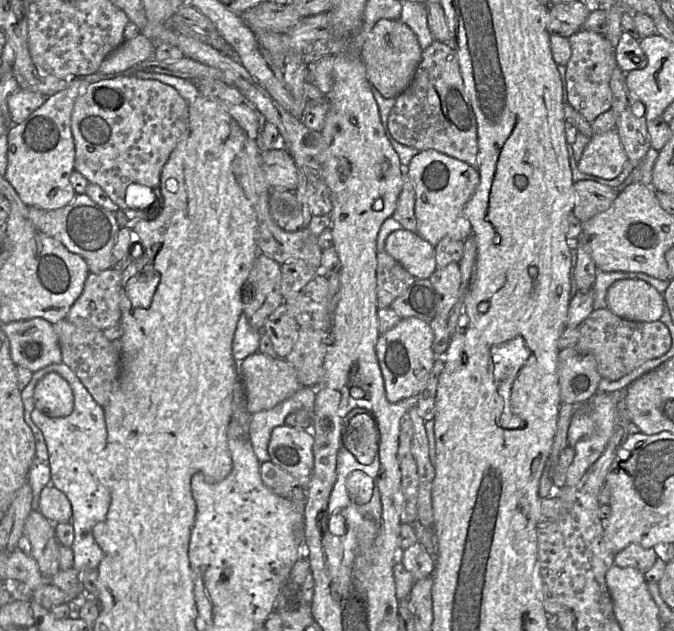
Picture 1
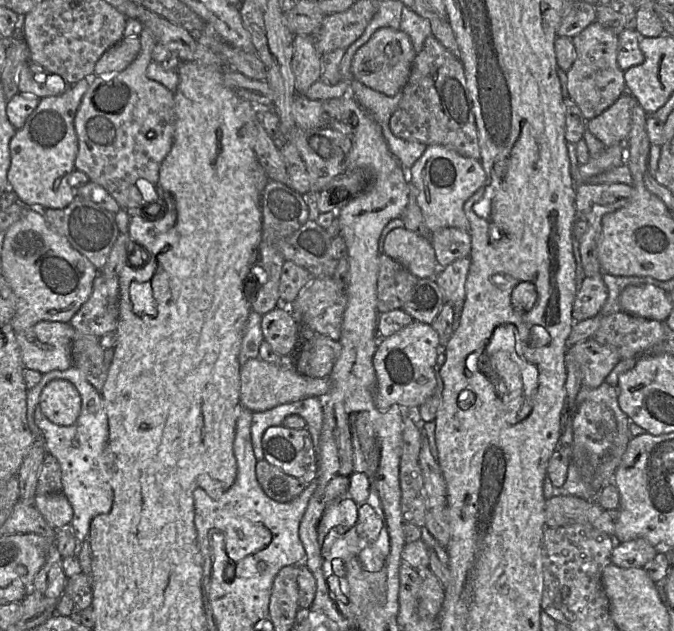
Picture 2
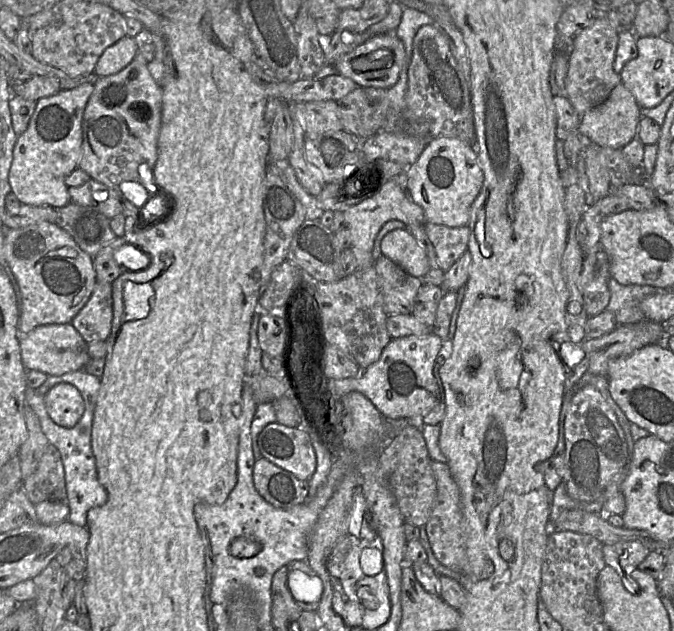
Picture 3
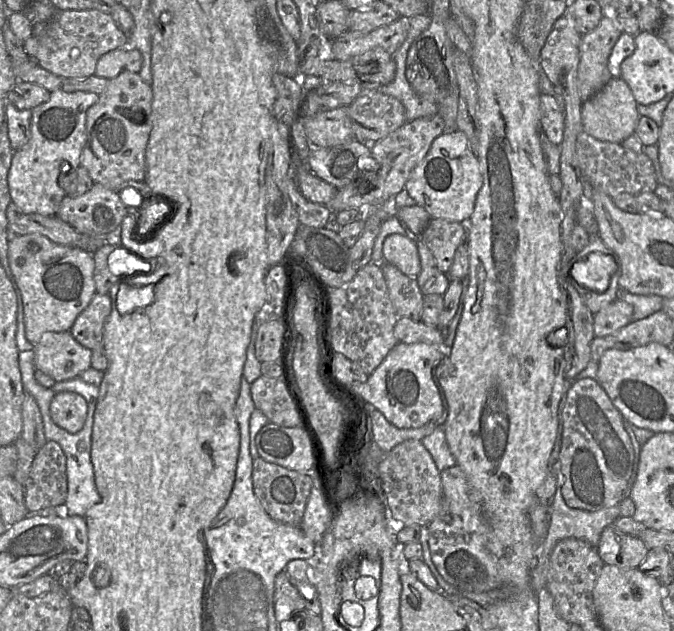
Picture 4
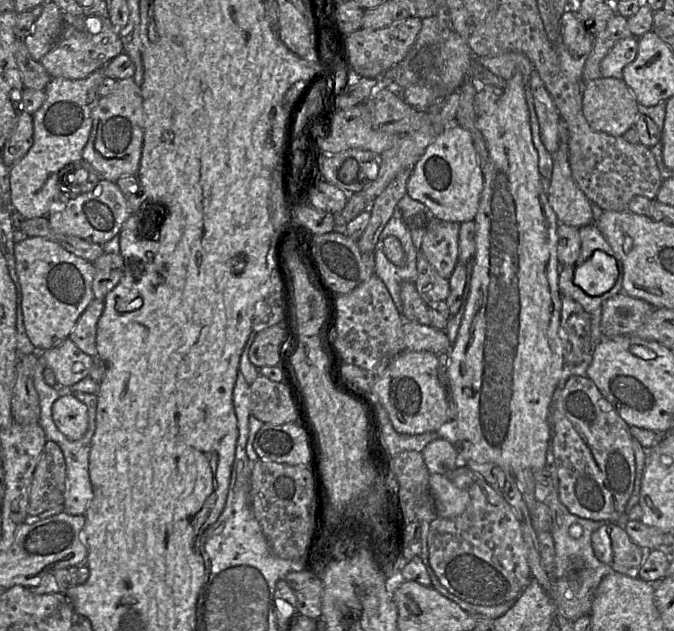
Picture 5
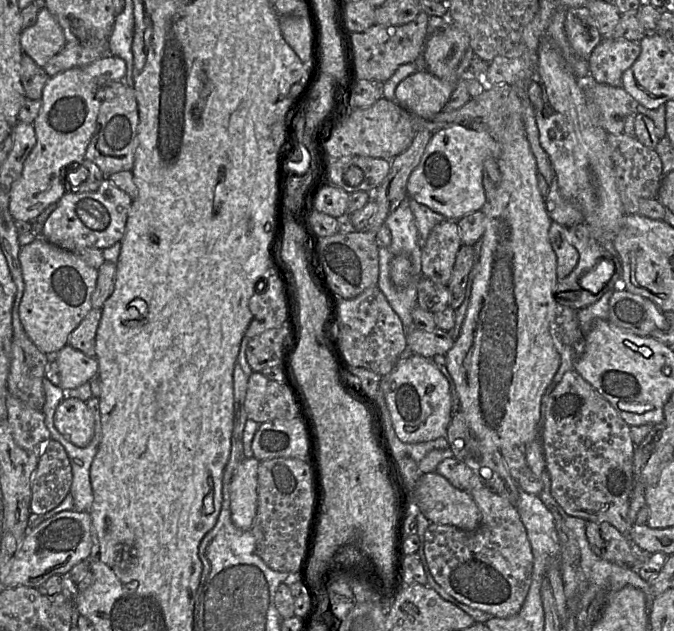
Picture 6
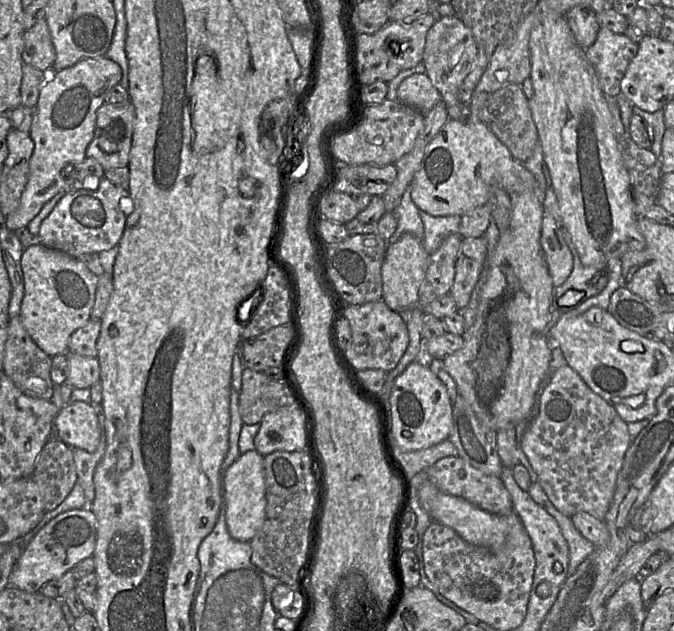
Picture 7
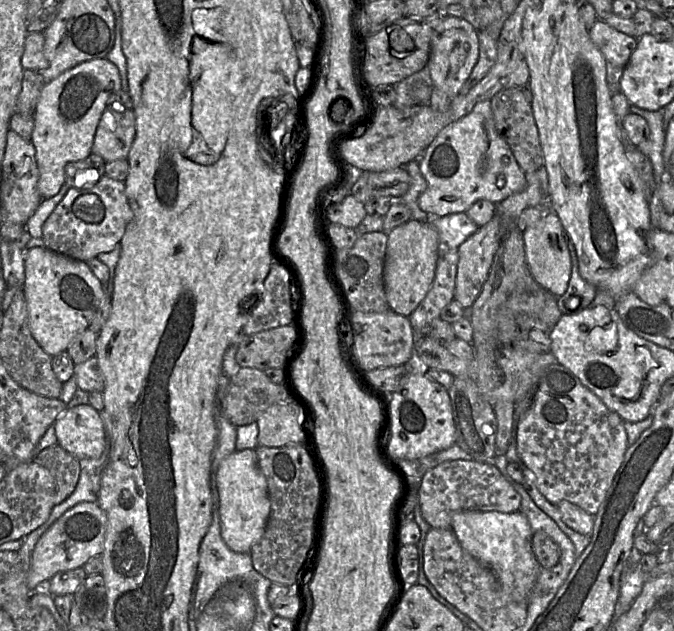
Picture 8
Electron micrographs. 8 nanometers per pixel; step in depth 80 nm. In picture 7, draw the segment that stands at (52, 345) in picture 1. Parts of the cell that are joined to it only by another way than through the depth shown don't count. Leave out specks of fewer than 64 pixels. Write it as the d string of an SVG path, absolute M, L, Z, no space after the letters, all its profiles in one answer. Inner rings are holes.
M67 352L68 376L65 384L72 389L90 388L100 382L100 366L97 357L81 356Z

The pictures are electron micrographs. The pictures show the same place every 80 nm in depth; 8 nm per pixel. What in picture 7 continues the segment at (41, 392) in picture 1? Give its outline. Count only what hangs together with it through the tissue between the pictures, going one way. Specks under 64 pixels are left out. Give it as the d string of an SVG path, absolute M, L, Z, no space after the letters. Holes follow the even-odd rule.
M70 402L54 419L57 438L70 448L94 452L100 442L100 428L90 403Z

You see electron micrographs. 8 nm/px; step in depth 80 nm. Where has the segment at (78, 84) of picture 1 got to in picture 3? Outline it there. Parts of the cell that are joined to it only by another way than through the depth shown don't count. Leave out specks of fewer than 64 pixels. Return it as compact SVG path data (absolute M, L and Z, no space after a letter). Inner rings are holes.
M94 82L37 101L27 129L17 137L8 174L11 191L21 204L62 208L71 202L65 178L79 165L82 156L82 119Z

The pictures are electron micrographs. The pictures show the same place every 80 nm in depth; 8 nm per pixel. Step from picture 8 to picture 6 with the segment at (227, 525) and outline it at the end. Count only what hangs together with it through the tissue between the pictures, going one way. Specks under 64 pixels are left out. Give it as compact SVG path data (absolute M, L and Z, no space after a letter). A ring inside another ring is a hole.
M255 457L246 458L235 470L230 484L230 510L233 524L250 530L256 517L258 467Z

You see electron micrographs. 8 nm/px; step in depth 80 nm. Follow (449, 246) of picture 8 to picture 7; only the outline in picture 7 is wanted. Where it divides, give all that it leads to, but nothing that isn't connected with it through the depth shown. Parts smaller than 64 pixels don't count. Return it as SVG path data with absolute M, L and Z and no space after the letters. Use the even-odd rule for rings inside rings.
M419 210L424 225L423 246L429 254L434 253L449 235L459 233L461 216L432 216Z

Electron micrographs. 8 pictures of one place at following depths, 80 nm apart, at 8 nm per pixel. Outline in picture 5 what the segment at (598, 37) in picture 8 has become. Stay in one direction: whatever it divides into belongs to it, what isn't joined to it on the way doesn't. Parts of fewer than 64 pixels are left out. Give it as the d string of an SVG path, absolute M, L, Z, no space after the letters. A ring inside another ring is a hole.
M631 36L618 41L600 65L601 78L623 78L623 69L637 56L638 38Z

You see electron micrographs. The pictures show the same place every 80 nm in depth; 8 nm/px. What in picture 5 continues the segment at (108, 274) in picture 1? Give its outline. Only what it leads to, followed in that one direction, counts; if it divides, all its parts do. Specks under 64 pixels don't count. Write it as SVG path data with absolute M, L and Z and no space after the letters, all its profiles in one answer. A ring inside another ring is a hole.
M93 299L76 322L70 333L70 340L85 354L97 357L97 322L104 310L104 300Z

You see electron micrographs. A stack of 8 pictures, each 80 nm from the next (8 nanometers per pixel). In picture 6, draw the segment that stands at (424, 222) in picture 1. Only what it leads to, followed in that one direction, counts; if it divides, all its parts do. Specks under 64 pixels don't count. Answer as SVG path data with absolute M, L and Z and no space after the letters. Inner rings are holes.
M453 125L433 133L419 165L411 173L407 194L449 221L479 211L485 203L483 163L487 158L498 160L502 148L487 130L474 130Z

